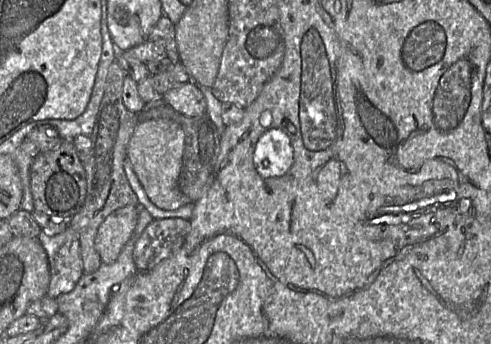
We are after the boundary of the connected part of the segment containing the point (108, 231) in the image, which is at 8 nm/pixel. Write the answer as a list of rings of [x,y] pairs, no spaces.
[[[128,205],[111,213],[99,226],[94,246],[103,264],[114,263],[132,237],[139,215],[139,207]]]

